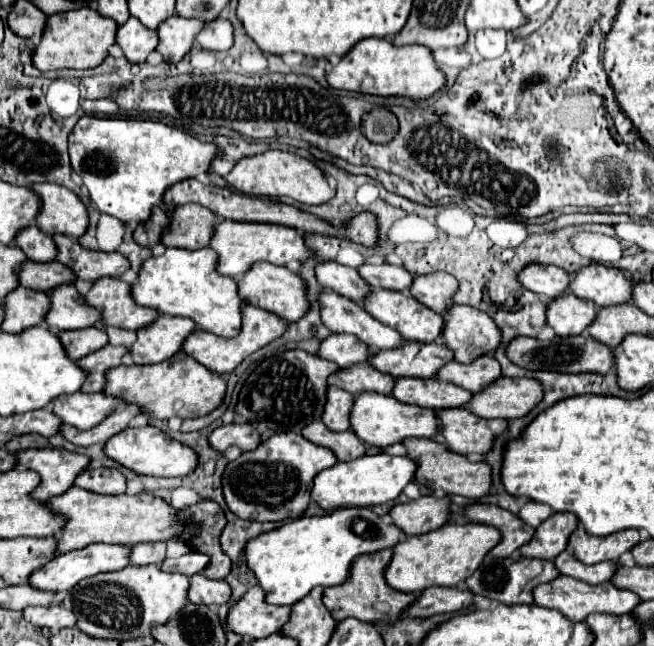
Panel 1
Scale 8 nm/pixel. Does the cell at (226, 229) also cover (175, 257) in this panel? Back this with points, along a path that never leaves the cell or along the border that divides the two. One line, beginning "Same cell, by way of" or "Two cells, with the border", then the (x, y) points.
Two cells, with the border (210, 247), (218, 254), (217, 270), (222, 275), (230, 276), (231, 278), (234, 278), (237, 281)

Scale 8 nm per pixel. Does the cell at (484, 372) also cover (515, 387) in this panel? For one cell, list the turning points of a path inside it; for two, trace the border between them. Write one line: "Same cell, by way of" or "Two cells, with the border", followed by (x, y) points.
Two cells, with the border (474, 395), (485, 390), (487, 386), (493, 384), (495, 380), (501, 379), (502, 376)

